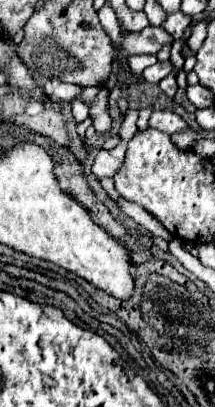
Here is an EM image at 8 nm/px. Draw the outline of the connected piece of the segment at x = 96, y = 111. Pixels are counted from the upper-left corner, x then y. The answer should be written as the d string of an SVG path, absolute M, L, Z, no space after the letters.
M100 90L98 96L88 104L90 106L90 118L98 134L104 134L112 128L112 120L108 116L108 90Z

